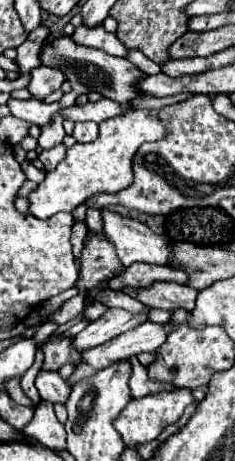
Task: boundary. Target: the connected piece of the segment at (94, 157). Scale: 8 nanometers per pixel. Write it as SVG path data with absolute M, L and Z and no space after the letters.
M127 108L123 114L109 118L105 122L99 124L99 138L91 144L75 144L73 148L67 150L65 160L61 160L57 164L57 168L53 172L47 172L45 180L37 186L35 192L29 194L29 212L37 218L49 218L57 212L71 212L75 206L83 204L89 196L99 194L99 192L119 192L121 188L127 188L133 182L133 174L127 172L131 168L131 158L137 152L137 148L149 140L163 140L167 136L167 126L163 124L163 120L159 118L159 110L133 110Z

